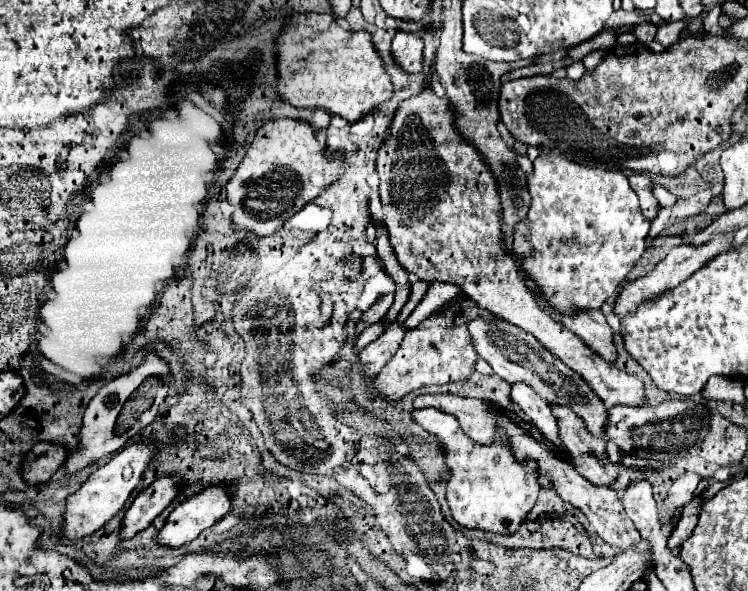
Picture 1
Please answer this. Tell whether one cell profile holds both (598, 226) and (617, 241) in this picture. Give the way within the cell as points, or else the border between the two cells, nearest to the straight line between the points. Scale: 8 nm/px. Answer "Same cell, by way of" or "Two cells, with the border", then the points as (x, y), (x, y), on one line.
Same cell, by way of (616, 230)

